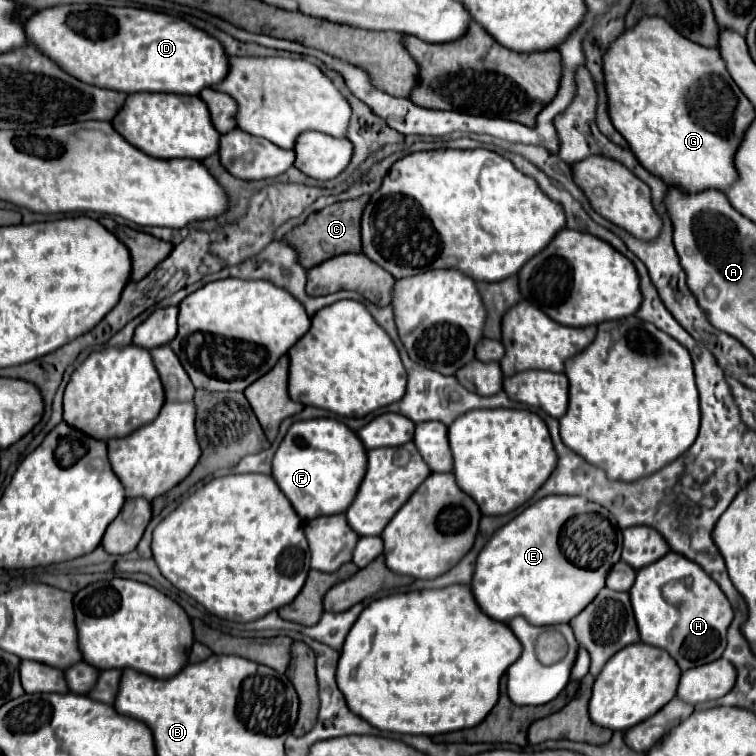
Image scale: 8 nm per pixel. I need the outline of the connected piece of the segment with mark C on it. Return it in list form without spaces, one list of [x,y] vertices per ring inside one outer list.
[[[369,195],[357,197],[353,201],[333,203],[333,205],[325,207],[323,211],[311,213],[303,225],[291,229],[283,239],[291,247],[295,247],[295,251],[299,253],[301,265],[307,269],[311,269],[335,255],[359,253],[361,251],[361,213],[367,203],[369,203]]]

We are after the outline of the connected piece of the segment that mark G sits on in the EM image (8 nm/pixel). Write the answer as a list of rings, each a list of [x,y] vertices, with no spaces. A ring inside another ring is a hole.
[[[643,17],[633,29],[627,29],[603,57],[609,115],[615,129],[627,139],[631,151],[649,173],[657,173],[665,185],[681,189],[681,193],[687,195],[707,189],[729,191],[739,179],[735,169],[737,149],[755,119],[751,101],[731,79],[719,55],[717,49],[693,45],[693,41],[681,37],[667,21],[661,21],[661,17]]]

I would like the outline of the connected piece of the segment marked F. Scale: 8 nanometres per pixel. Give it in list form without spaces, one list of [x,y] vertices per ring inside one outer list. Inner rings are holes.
[[[325,417],[293,423],[273,457],[273,479],[283,491],[283,495],[291,501],[293,509],[301,519],[343,513],[355,499],[355,493],[361,485],[365,469],[367,469],[367,451],[361,445],[361,439],[347,425]]]

